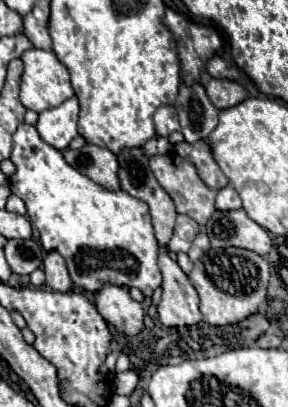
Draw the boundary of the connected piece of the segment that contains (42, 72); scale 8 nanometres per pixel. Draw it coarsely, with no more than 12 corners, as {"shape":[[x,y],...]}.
{"shape":[[52,50],[22,54],[20,102],[42,112],[74,96]]}

